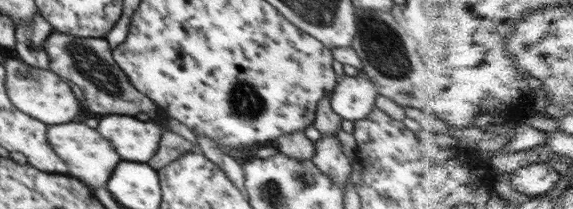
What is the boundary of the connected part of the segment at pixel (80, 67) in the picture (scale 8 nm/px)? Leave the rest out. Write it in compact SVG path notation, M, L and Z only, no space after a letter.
M53 31L43 42L43 48L49 55L50 72L63 80L67 78L67 81L73 82L83 90L85 108L89 112L93 112L93 114L127 114L127 116L145 112L151 120L158 118L158 106L131 84L123 70L115 63L112 48L106 39L81 38Z

